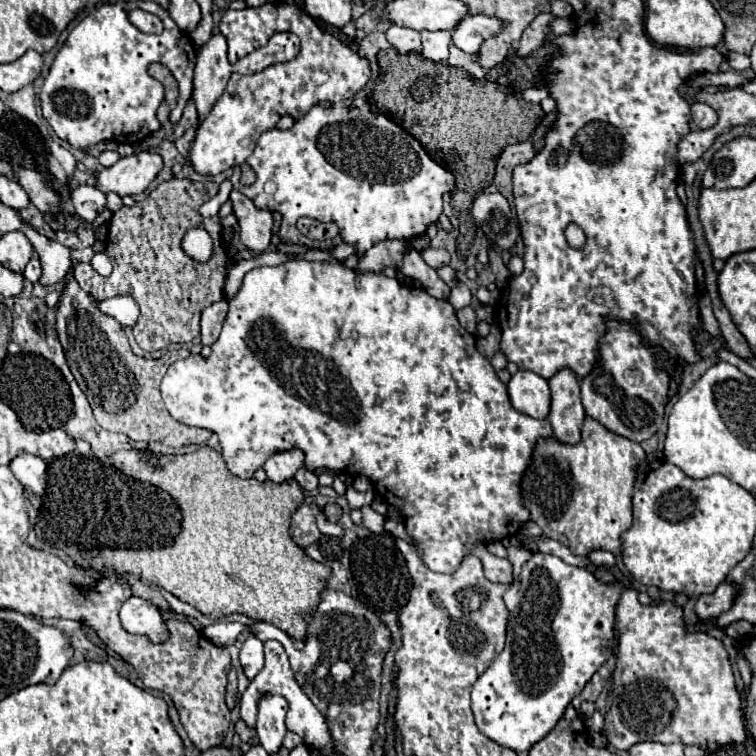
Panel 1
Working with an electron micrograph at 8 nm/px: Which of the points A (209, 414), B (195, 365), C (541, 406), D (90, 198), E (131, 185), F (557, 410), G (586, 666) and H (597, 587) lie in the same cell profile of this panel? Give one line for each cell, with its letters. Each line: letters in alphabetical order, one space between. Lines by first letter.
A B
C
D
E
F
G H

